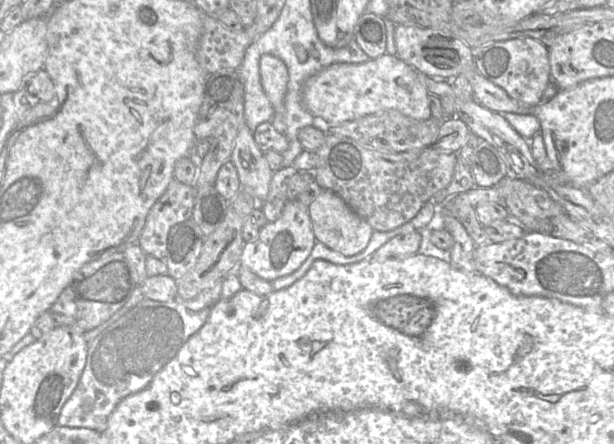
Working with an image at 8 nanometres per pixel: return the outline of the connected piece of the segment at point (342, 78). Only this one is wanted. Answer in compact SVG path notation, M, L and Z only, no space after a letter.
M390 54L360 64L334 63L307 80L303 88L303 104L313 116L321 117L329 124L387 110L396 110L416 120L427 120L432 117L431 95L424 84L427 77Z

